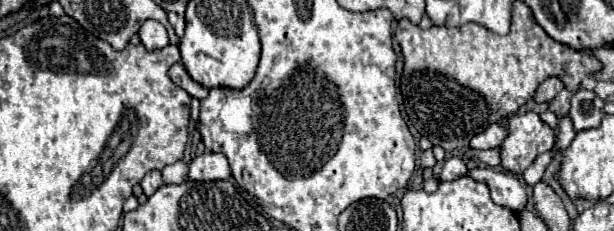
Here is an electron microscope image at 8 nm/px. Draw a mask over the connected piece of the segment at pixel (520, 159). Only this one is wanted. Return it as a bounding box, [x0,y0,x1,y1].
[498,112,556,174]

